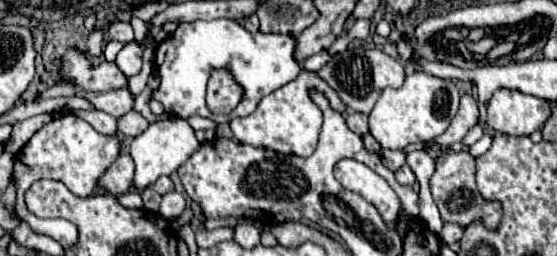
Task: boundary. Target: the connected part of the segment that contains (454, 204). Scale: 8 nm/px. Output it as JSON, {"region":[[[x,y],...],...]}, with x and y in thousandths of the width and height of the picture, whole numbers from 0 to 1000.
{"region":[[[799,590],[785,613],[781,637],[785,652],[774,691],[774,754],[777,754],[781,801],[788,809],[795,871],[820,871],[824,887],[838,887],[853,863],[864,863],[878,879],[878,895],[885,902],[903,848],[903,816],[896,785],[874,785],[867,777],[867,762],[860,762],[860,738],[853,715],[853,613],[842,590],[824,590],[824,598]]]}

